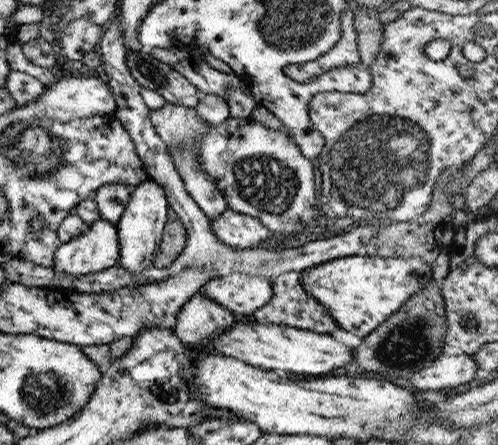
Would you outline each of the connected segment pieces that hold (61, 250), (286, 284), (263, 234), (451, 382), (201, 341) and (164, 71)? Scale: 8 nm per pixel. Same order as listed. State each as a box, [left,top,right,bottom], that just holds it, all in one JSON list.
[[52,219,120,276],[250,270,340,334],[210,208,271,249],[408,353,479,391],[174,290,235,352],[126,49,199,108]]

